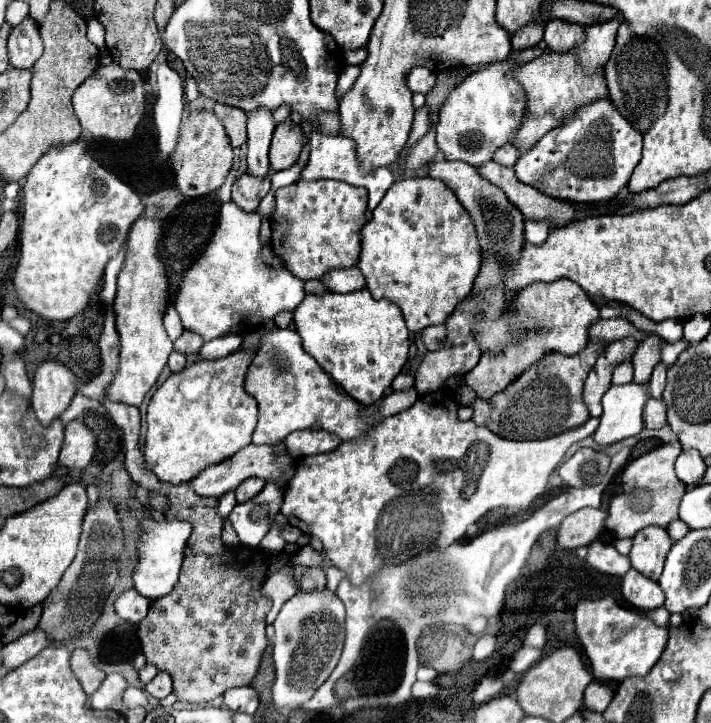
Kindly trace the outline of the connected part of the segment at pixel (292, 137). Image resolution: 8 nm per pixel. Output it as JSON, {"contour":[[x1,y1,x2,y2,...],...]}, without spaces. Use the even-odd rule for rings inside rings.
{"contour":[[290,118,280,122,274,130,274,138,270,144,270,166,272,170,284,170,290,168,304,146,304,132,298,124,294,124]]}

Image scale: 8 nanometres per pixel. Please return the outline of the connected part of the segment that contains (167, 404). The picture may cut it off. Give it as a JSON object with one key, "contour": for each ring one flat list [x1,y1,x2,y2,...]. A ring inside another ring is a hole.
{"contour":[[242,348,220,360,198,360,192,366,184,368,178,374,172,374,152,396,148,404,148,432,144,446,146,466,162,480,174,486,194,480,202,470,216,462,224,462,240,448,252,442,252,432,258,422,256,400,244,390,244,374,250,364,250,352,242,352]]}

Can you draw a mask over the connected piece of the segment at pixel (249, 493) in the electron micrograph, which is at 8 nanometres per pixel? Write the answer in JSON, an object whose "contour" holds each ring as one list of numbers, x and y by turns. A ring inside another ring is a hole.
{"contour":[[250,478,250,480,244,480,238,488,236,488,236,500,238,502,246,502,250,498,254,498,262,488,264,488,264,480,262,478]]}

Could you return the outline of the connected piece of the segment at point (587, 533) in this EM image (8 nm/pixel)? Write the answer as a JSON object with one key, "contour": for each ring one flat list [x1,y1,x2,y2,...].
{"contour":[[582,508,566,516,556,532,556,544,560,548,572,550,578,546,588,546,604,530,606,512,600,508]]}

